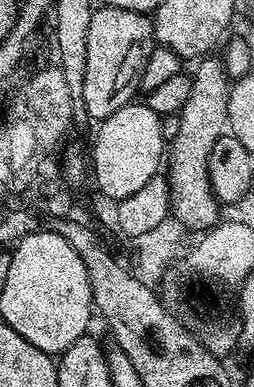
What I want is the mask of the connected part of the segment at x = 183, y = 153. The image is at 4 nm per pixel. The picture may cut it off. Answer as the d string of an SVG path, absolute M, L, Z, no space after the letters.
M206 56L196 63L197 71L192 71L191 93L187 96L187 104L181 109L179 120L179 132L175 140L167 150L166 181L169 183L169 204L172 217L178 219L184 227L191 232L201 230L208 231L215 226L220 219L220 203L214 196L209 180L209 159L213 157L215 144L221 141L221 137L227 133L229 117L227 116L227 100L231 79L225 73L225 64L220 57Z

